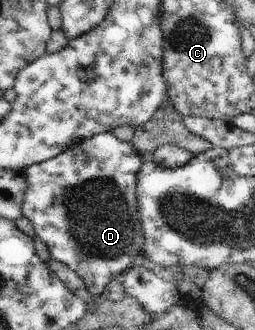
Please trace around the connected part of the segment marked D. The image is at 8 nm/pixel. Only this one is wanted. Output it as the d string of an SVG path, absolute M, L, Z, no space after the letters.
M111 131L82 140L55 158L22 172L28 184L22 204L24 218L32 222L36 236L46 244L52 259L74 271L92 296L101 296L111 280L138 262L145 239L138 211L136 178L145 161L130 141L119 140Z

